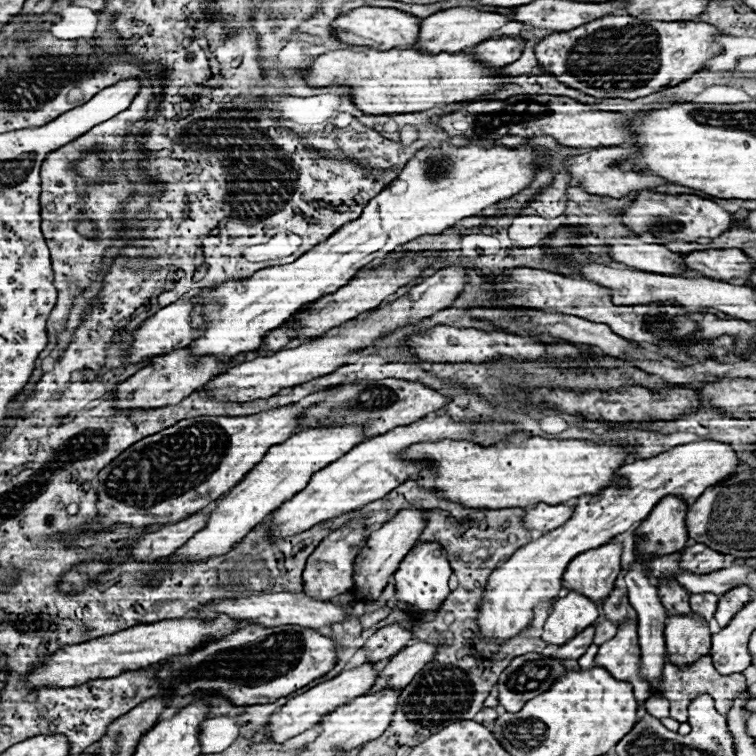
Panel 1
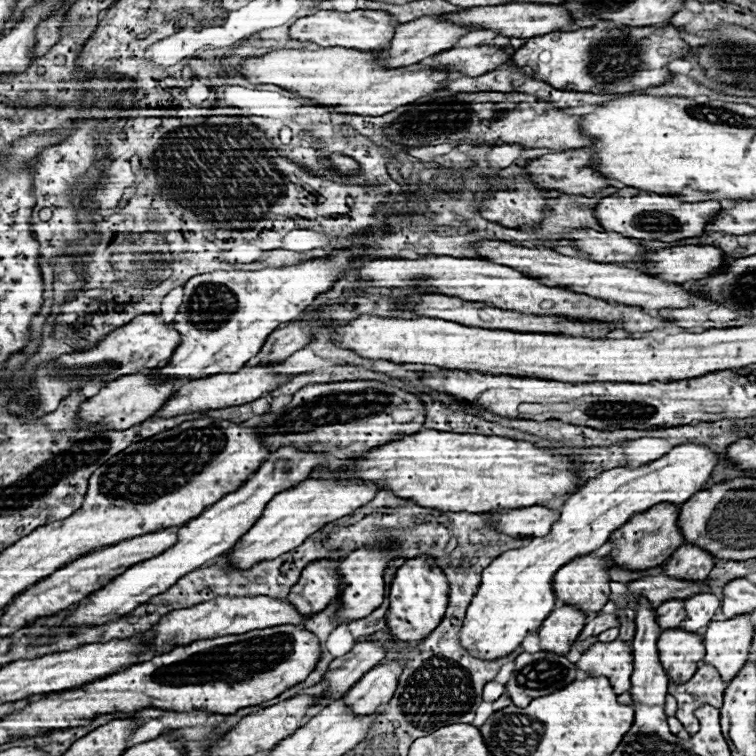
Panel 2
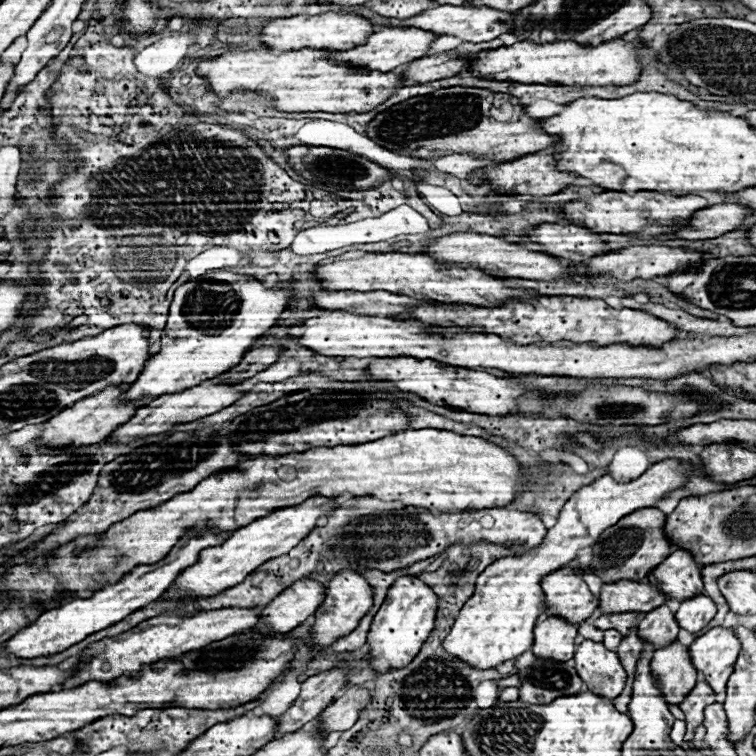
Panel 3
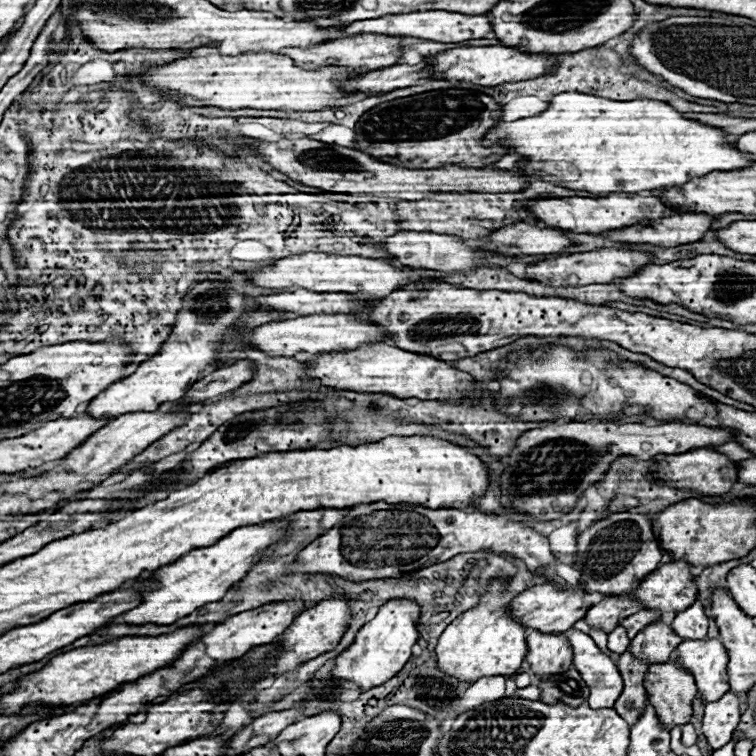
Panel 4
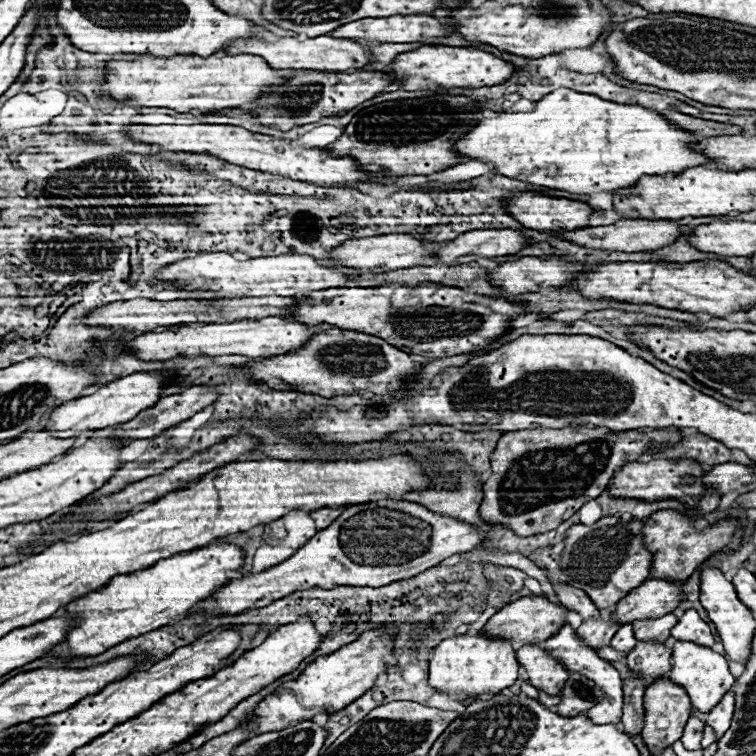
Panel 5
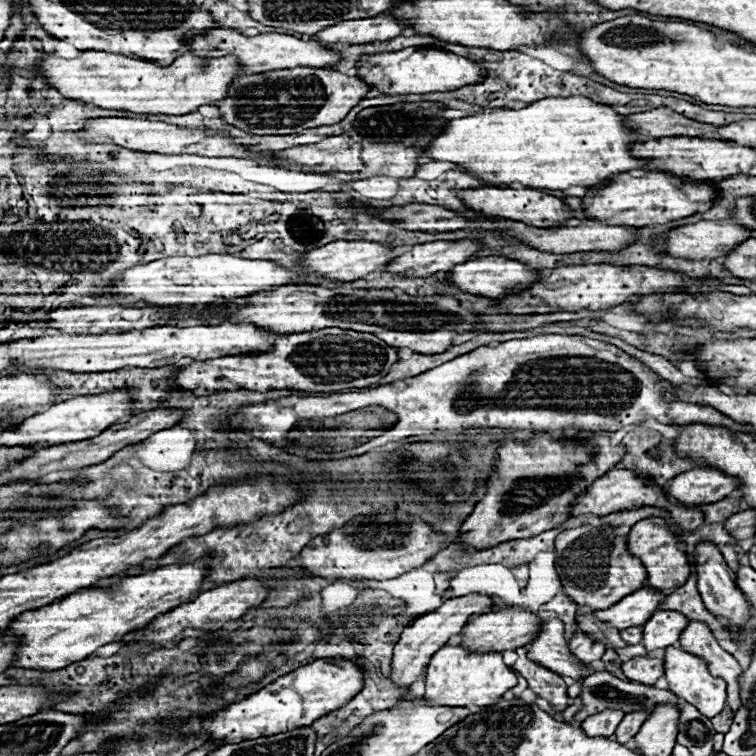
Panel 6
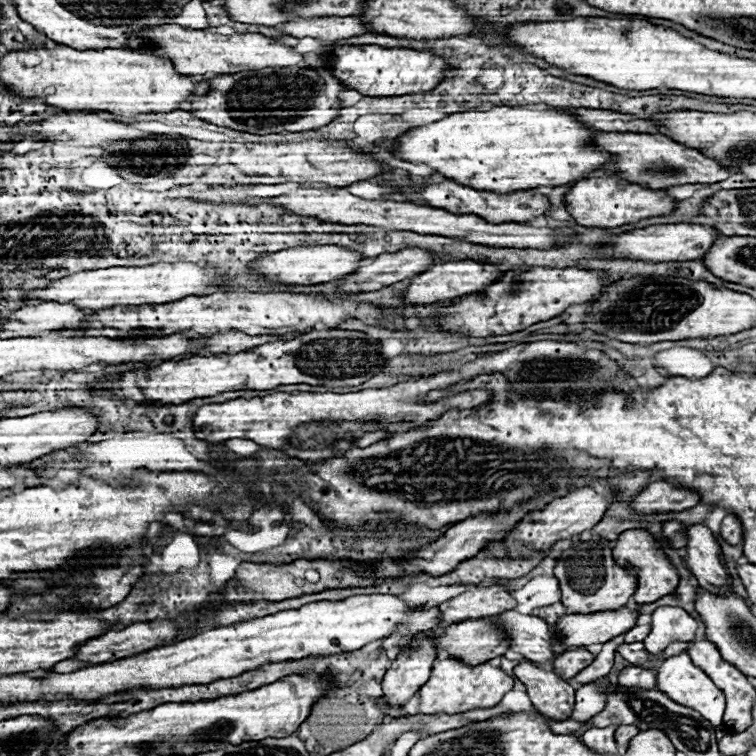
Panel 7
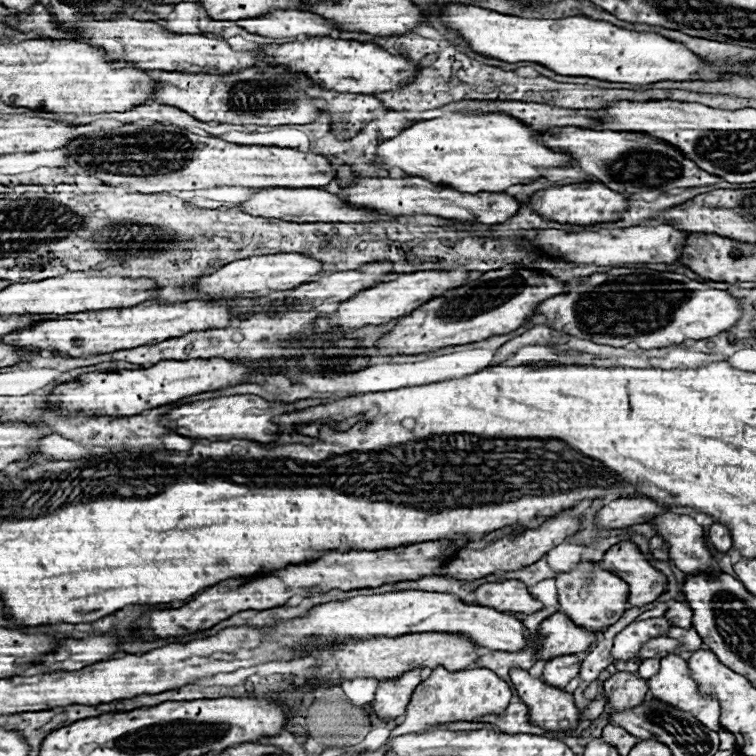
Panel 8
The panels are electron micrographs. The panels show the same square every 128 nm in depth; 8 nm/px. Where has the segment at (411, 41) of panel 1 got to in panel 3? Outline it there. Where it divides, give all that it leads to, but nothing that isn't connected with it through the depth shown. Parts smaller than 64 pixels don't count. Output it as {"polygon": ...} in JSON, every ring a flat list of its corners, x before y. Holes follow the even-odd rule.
{"polygon":[[326,12,326,14,300,14,292,18,278,18,264,26,260,40,276,50,302,50,302,48,322,48,330,50,330,46,342,46,342,50,350,50,352,46,362,46,366,38,374,32,374,24,360,16,360,14,338,14,338,12]]}

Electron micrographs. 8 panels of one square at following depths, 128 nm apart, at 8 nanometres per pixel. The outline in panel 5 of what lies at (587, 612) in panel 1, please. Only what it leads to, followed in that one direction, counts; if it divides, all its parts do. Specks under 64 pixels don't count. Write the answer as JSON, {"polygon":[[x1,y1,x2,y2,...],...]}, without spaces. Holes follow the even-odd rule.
{"polygon":[[524,644,518,648,518,662,528,672,530,684,556,696,568,678,568,670,538,644]]}

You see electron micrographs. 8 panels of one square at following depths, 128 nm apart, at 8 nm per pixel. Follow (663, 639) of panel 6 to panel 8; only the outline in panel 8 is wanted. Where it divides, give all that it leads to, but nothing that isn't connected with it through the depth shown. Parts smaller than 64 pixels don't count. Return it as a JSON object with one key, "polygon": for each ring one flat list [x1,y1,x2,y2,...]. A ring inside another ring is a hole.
{"polygon":[[672,602,670,608,666,610,664,618,668,618,670,626,678,626,678,628,692,628,692,610,682,604,682,602],[650,658,650,660,644,660,640,666,638,666,638,674,642,674,644,680,652,678,656,672,658,672,658,664,660,664,660,658]]}

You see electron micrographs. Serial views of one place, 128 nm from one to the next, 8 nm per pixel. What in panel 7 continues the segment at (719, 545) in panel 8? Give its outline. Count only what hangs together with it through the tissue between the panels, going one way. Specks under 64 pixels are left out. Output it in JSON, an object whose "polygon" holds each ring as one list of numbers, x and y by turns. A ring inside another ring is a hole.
{"polygon":[[728,514,724,520,722,520,722,528,720,528,720,536,722,540,726,540,728,544,736,546,742,542,742,522,738,516,734,514]]}

